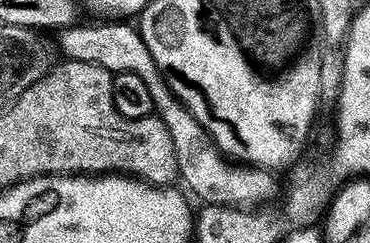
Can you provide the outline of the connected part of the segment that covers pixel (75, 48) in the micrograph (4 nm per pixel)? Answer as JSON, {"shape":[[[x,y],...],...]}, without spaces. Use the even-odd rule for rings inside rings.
{"shape":[[[75,23],[66,29],[57,30],[58,49],[65,60],[80,65],[99,65],[110,74],[135,73],[148,83],[148,91],[152,91],[154,108],[157,116],[162,118],[172,135],[172,143],[176,147],[178,160],[178,176],[181,184],[191,194],[199,197],[199,202],[207,205],[229,205],[231,207],[258,207],[274,193],[274,181],[269,172],[253,168],[245,163],[231,163],[221,149],[210,140],[197,119],[182,106],[181,101],[170,91],[166,78],[156,67],[144,39],[137,28],[130,23],[122,23],[117,29],[114,23],[98,23],[102,25],[82,25]]]}

